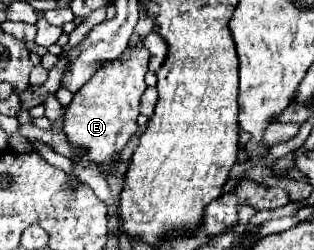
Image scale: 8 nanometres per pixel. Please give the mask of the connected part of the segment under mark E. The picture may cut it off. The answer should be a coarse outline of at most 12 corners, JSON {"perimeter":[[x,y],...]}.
{"perimeter":[[149,51],[101,63],[65,111],[65,135],[111,163],[137,131]]}

